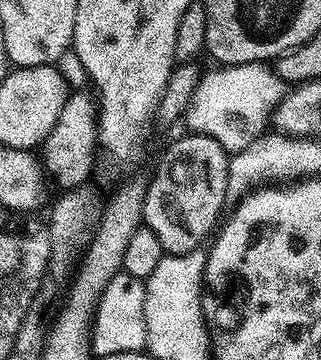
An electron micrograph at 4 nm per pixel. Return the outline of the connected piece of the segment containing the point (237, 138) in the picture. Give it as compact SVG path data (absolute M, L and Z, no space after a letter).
M266 61L223 66L200 77L185 113L192 133L213 137L229 154L245 149L268 129L275 108L287 93L287 83Z

